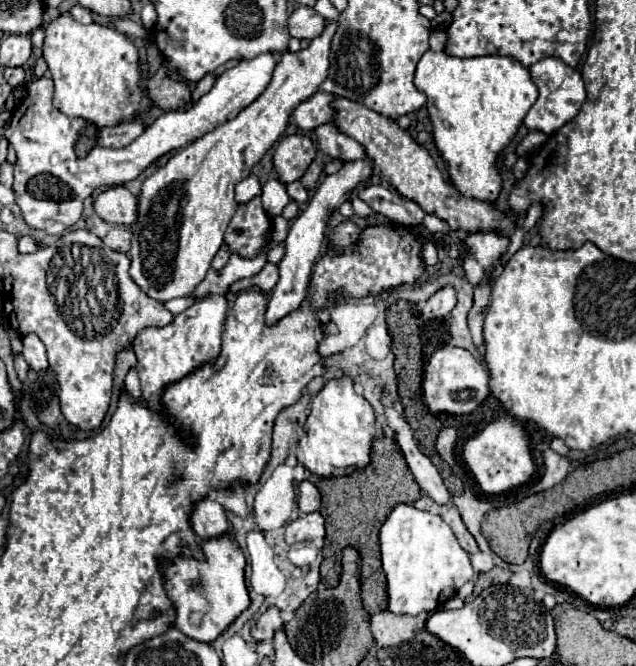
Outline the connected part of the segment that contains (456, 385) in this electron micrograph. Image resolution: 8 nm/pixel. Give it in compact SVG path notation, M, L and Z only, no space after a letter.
M446 344L430 356L426 372L424 372L422 390L424 390L424 400L430 412L470 414L488 396L488 370L482 364L482 360L474 358L466 348Z

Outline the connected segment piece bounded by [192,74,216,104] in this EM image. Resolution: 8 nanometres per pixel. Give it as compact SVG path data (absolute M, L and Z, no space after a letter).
M206 74L206 76L196 84L196 88L194 88L194 92L192 92L192 104L196 104L196 102L198 102L198 100L212 88L214 80L216 80L214 74Z

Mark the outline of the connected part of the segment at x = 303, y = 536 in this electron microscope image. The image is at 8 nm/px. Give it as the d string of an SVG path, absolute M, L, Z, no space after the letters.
M320 512L300 514L296 520L292 520L286 526L284 538L286 538L288 544L314 540L314 538L324 538L324 518L322 518L322 514Z

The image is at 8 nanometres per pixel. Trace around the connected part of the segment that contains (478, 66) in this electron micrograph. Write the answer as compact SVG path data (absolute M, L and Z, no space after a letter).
M444 30L430 36L430 50L420 58L414 82L416 88L424 92L428 98L426 108L430 114L436 148L440 150L440 156L448 162L450 178L454 186L464 196L478 198L478 200L496 200L502 188L500 186L502 178L496 170L496 156L502 148L508 146L508 142L518 132L522 118L538 98L538 88L530 76L530 70L524 68L512 56L492 54L492 56L478 56L478 58L454 58L444 54L444 42L446 42Z

